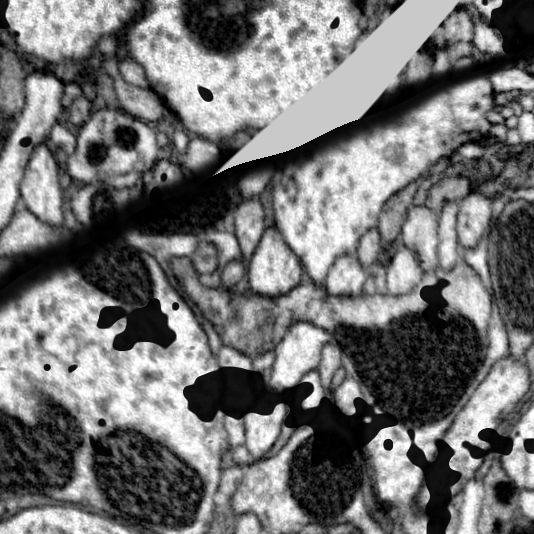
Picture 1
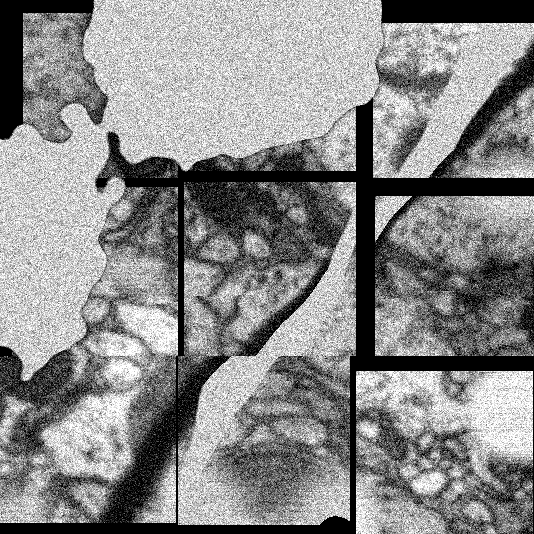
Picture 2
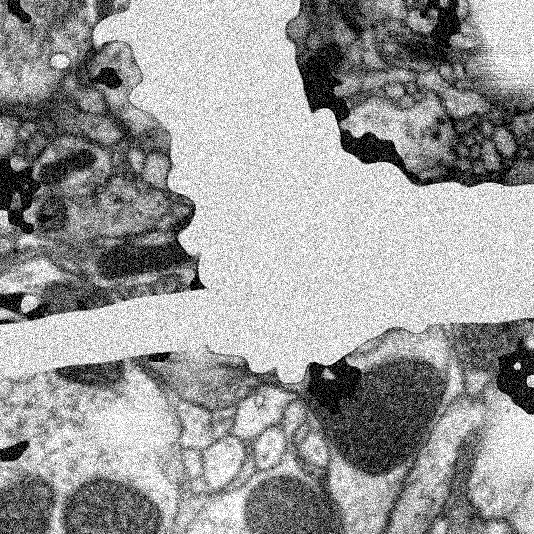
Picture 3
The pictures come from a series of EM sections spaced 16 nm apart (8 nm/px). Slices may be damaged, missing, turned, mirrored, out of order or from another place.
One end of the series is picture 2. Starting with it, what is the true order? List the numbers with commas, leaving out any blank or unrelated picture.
2, 1, 3

